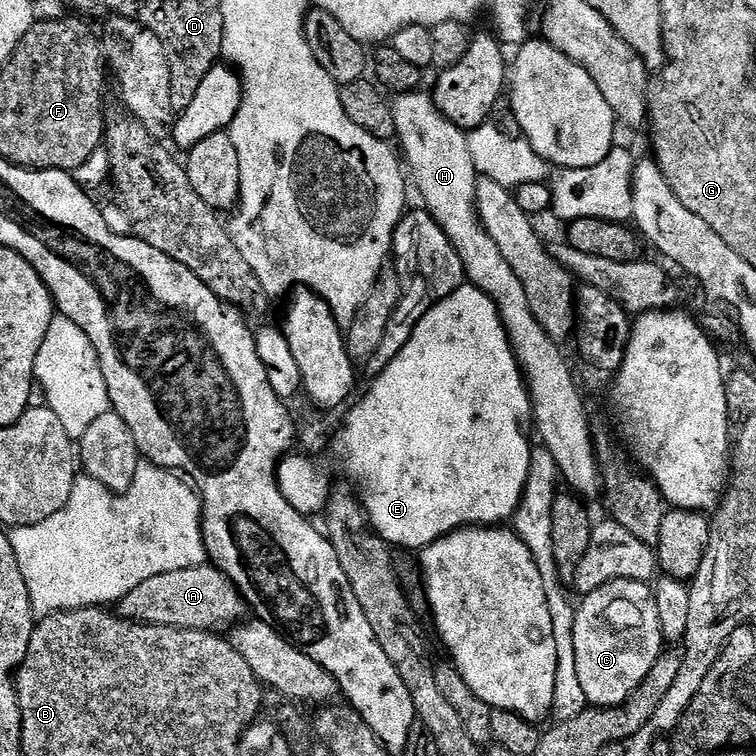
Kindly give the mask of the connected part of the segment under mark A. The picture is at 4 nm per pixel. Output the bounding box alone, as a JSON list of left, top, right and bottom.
[118,562,246,634]

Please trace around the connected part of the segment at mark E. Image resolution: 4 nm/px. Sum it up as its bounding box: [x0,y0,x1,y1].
[336,286,534,550]

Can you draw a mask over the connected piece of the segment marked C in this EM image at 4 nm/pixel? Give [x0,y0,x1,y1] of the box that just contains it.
[574,580,666,708]

